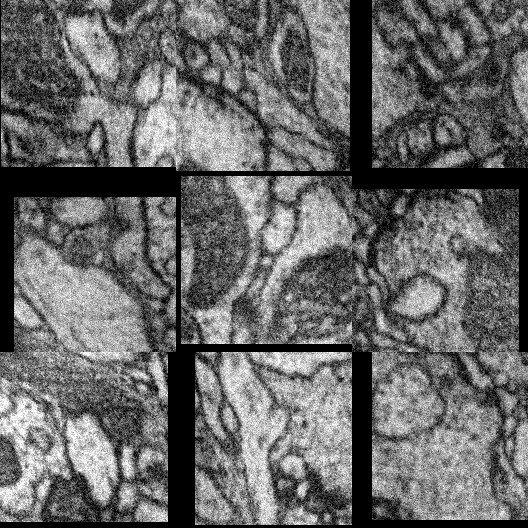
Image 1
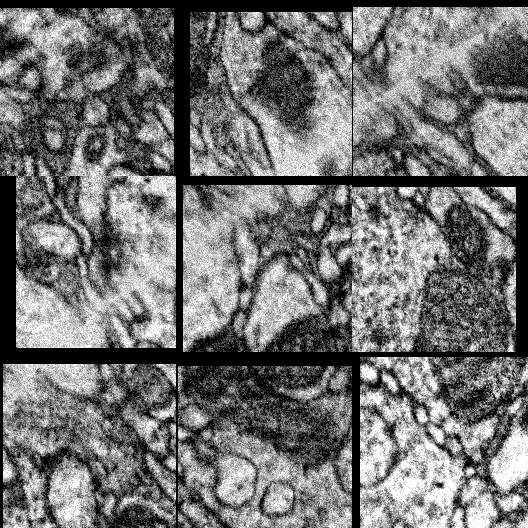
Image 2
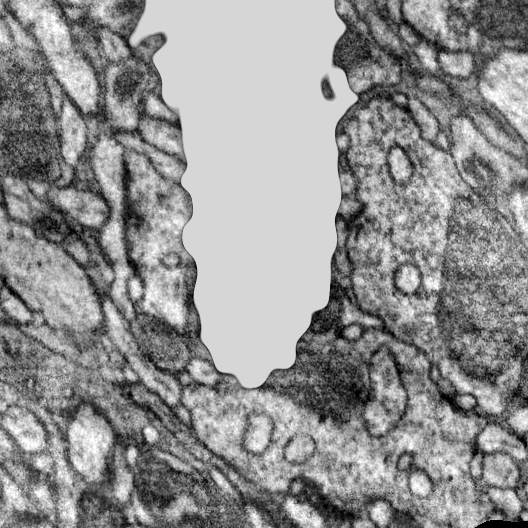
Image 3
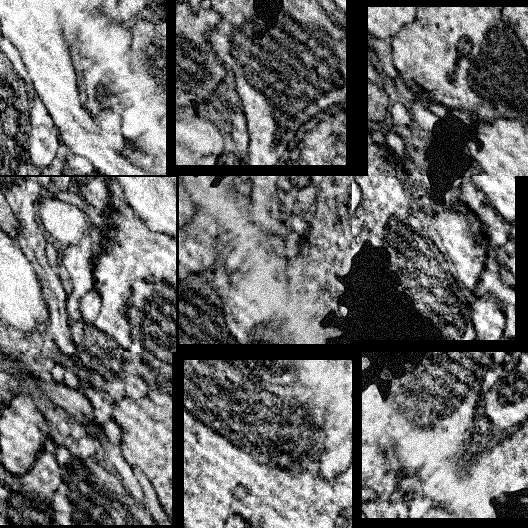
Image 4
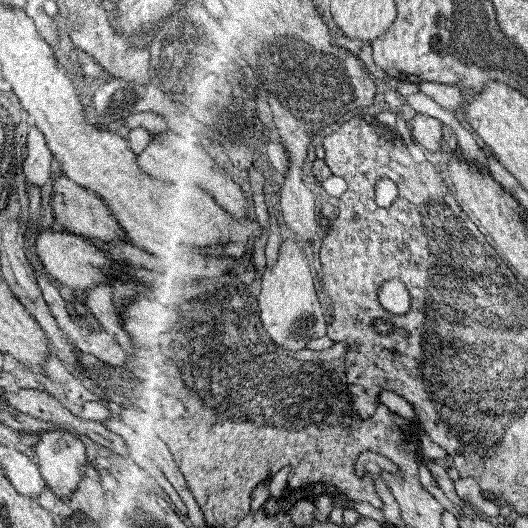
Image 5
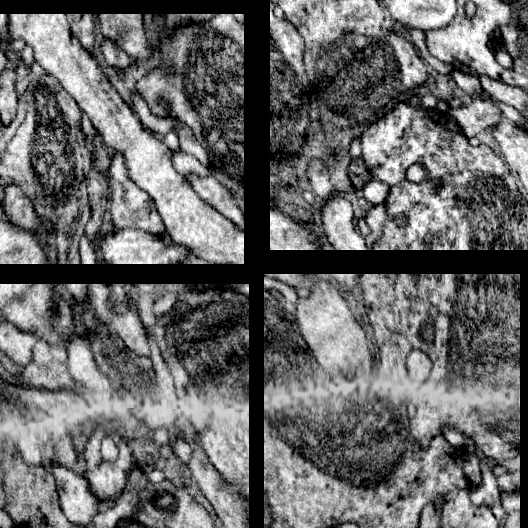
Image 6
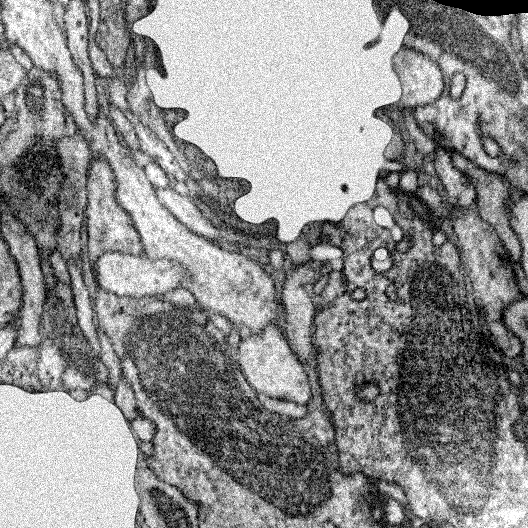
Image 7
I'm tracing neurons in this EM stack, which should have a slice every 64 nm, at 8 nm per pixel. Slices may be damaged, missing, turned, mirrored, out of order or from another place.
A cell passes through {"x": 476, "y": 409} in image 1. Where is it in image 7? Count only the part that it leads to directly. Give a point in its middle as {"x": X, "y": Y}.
{"x": 254, "y": 476}

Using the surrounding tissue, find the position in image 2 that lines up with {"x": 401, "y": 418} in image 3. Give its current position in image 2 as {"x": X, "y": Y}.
{"x": 387, "y": 464}

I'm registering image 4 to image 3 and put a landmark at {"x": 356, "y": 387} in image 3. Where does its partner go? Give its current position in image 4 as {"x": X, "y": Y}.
{"x": 305, "y": 439}

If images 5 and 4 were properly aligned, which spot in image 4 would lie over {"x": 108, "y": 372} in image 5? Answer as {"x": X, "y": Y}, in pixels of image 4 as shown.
{"x": 84, "y": 329}

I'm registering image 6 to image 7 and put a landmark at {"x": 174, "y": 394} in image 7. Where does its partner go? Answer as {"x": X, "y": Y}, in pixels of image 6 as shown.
{"x": 220, "y": 379}

